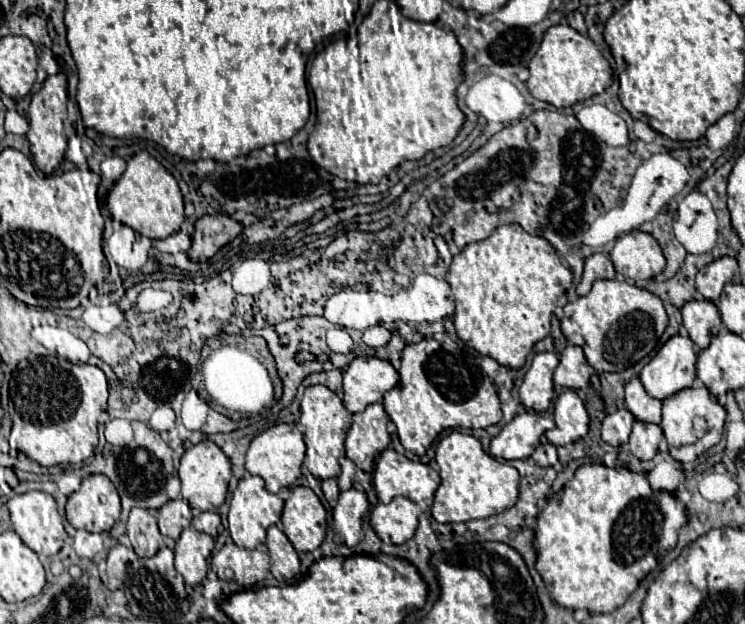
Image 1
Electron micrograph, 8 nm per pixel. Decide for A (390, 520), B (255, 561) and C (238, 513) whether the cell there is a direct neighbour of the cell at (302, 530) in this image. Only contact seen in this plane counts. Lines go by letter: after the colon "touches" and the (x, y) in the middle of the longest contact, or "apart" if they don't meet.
A: apart
B: apart
C: touches (280, 513)

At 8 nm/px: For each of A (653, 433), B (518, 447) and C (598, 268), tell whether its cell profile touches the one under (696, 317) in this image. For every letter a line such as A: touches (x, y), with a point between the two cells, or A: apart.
A: apart
B: apart
C: apart

